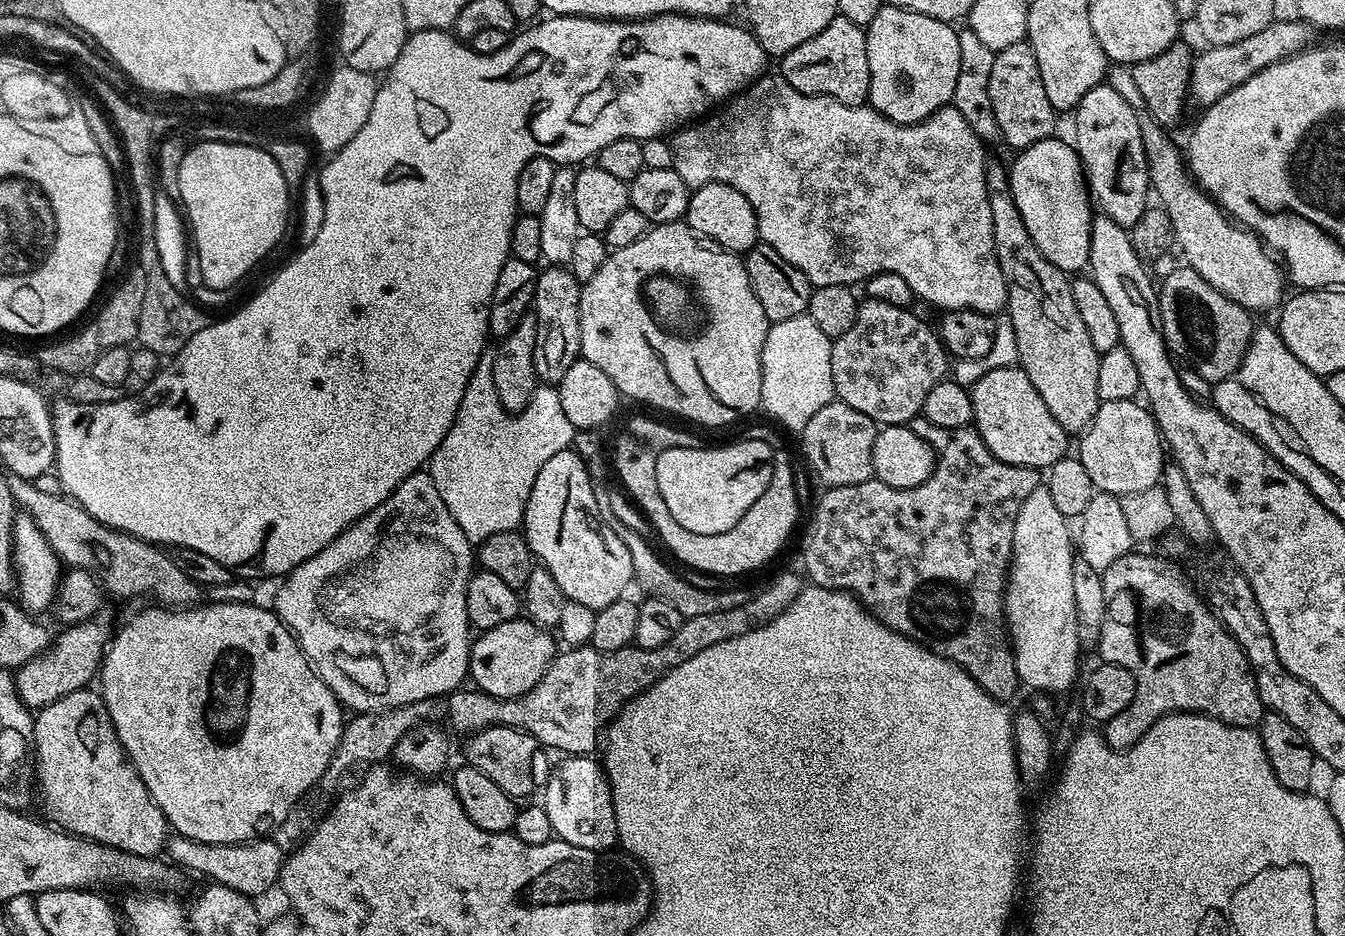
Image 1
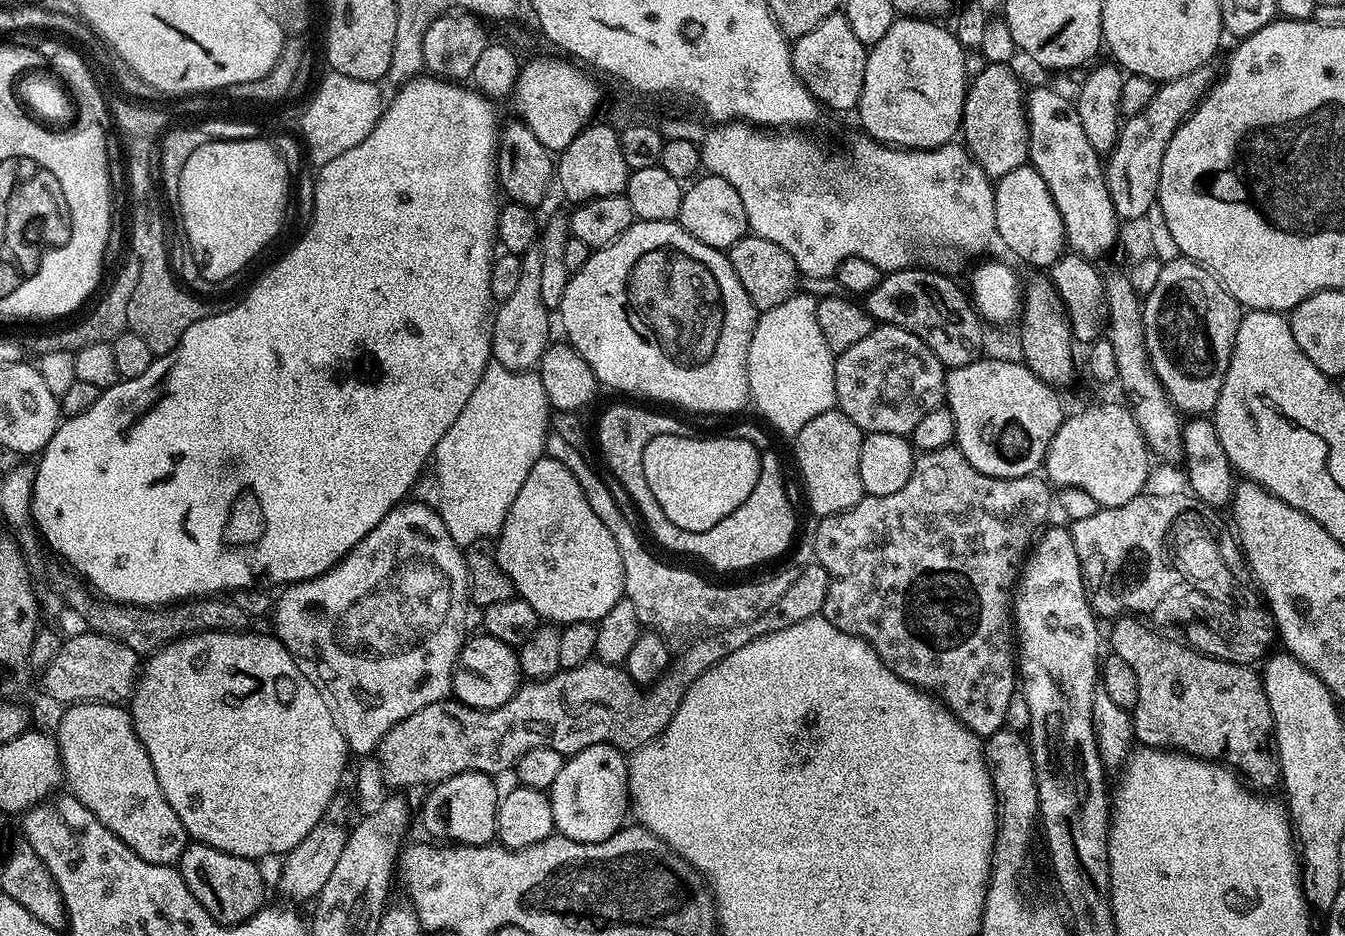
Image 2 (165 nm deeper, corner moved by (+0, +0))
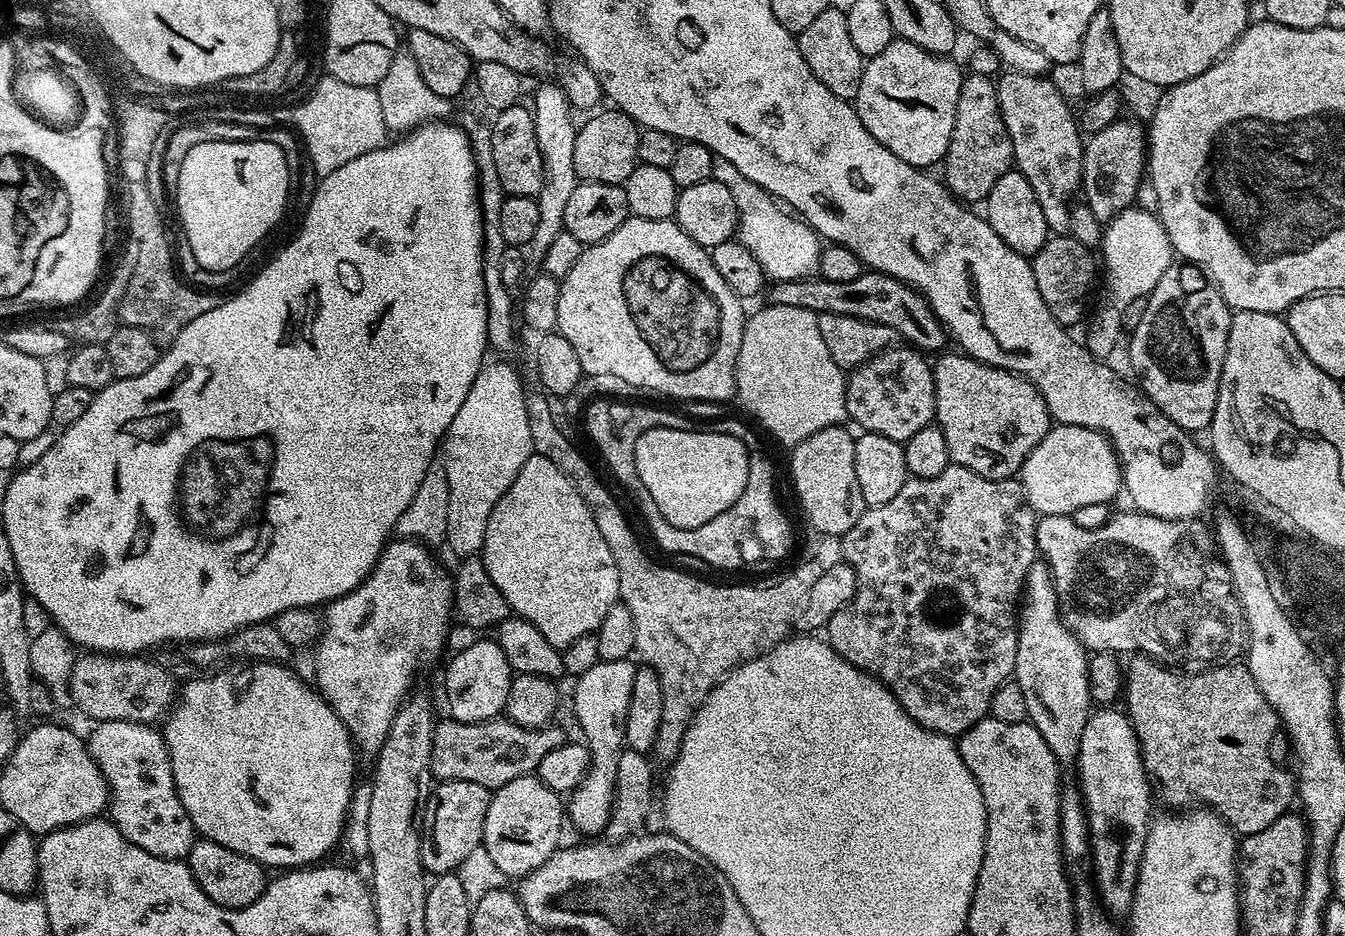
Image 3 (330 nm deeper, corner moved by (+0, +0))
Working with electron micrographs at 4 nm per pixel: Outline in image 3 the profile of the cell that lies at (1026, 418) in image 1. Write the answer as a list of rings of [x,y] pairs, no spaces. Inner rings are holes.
[[[956,350],[949,356],[943,356],[939,357],[940,361],[935,361],[932,373],[936,383],[935,423],[940,425],[942,434],[946,434],[949,461],[991,480],[1015,477],[1023,466],[1024,459],[1032,453],[1034,446],[1042,442],[1050,427],[1048,407],[1042,394],[1025,376],[1017,376],[1015,372],[973,360],[971,356],[965,356]]]

